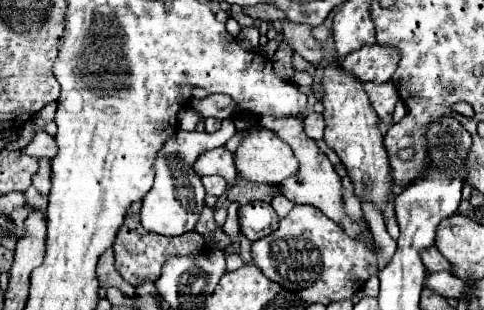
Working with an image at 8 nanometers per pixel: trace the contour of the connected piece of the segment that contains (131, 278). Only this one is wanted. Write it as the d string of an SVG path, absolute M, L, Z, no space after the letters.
M134 203L134 205L128 207L126 217L124 217L124 225L120 227L120 231L116 235L116 241L114 241L116 269L130 285L138 287L146 281L156 283L160 279L160 271L162 271L162 267L168 259L184 257L184 255L196 257L196 255L200 255L202 251L208 249L208 237L204 237L196 231L184 233L180 237L164 237L160 233L148 233L148 231L144 231L140 235L140 215L138 213L140 213L140 203Z

